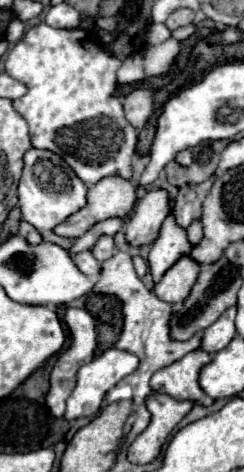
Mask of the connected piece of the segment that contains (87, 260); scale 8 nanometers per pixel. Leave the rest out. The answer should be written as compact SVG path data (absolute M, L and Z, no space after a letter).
M90 250L76 254L76 256L74 256L74 264L76 264L78 270L80 270L82 274L86 274L86 276L92 276L92 274L98 274L98 272L100 272L100 264L98 264L98 260L92 256Z

